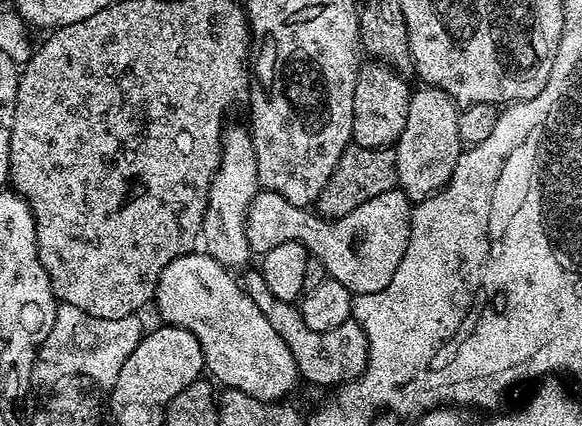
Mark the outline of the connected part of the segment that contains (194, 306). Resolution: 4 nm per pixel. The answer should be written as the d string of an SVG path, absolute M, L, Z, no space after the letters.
M192 251L181 255L161 271L159 281L155 285L154 308L159 308L166 324L181 327L199 340L206 372L211 372L210 376L220 386L236 389L245 395L253 395L253 399L258 401L282 402L290 398L287 396L294 391L295 384L300 384L297 363L289 347L285 347L285 339L281 339L281 335L273 331L273 326L269 324L269 319L265 319L265 315L261 315L257 303L253 303L242 284L231 277L234 276L206 251Z

